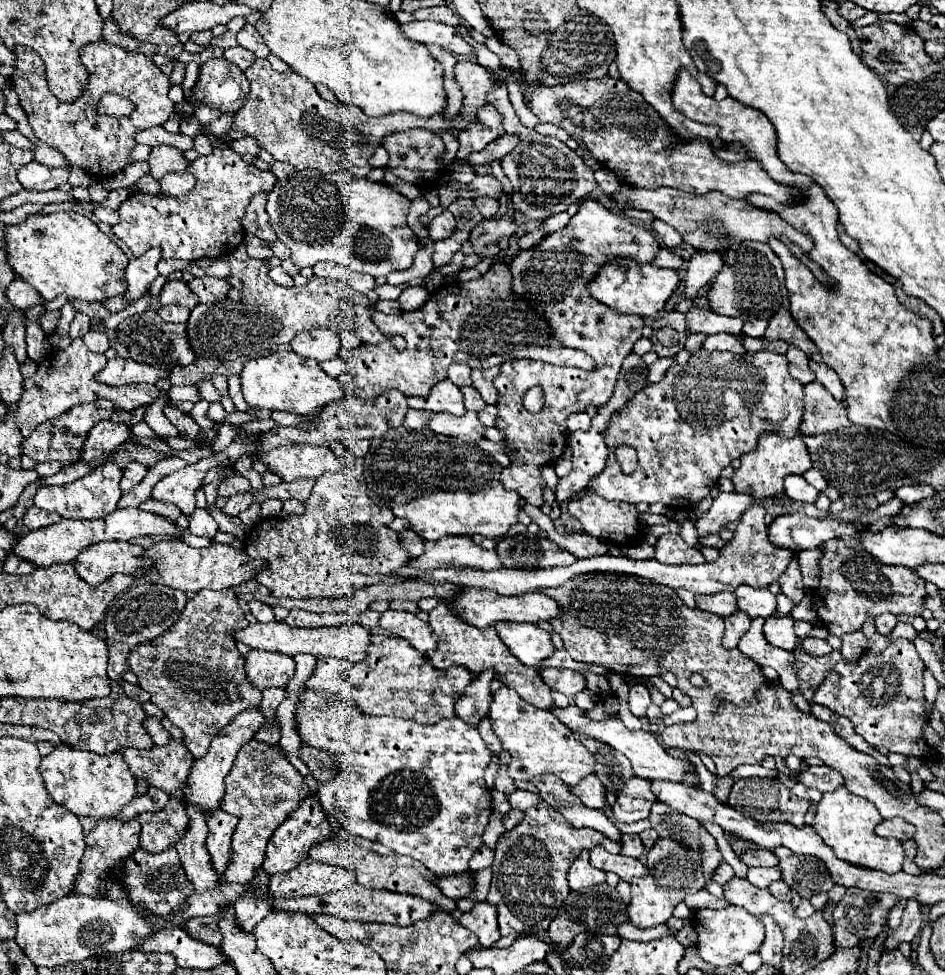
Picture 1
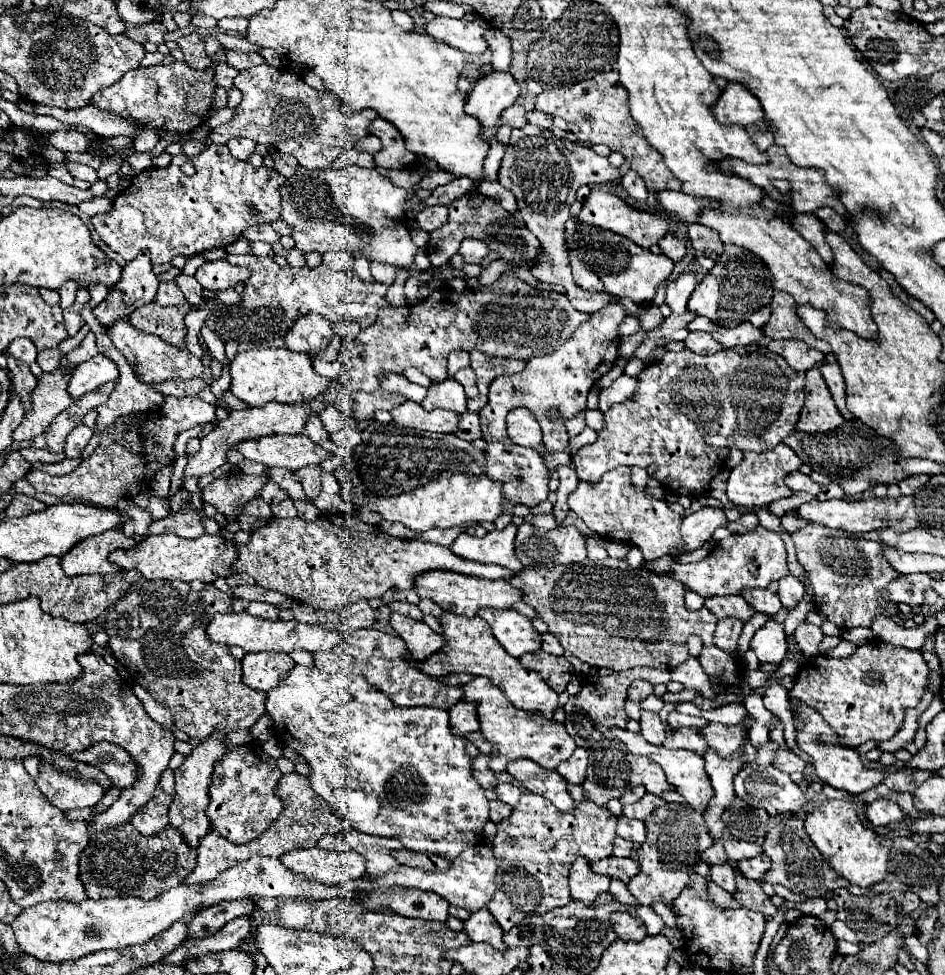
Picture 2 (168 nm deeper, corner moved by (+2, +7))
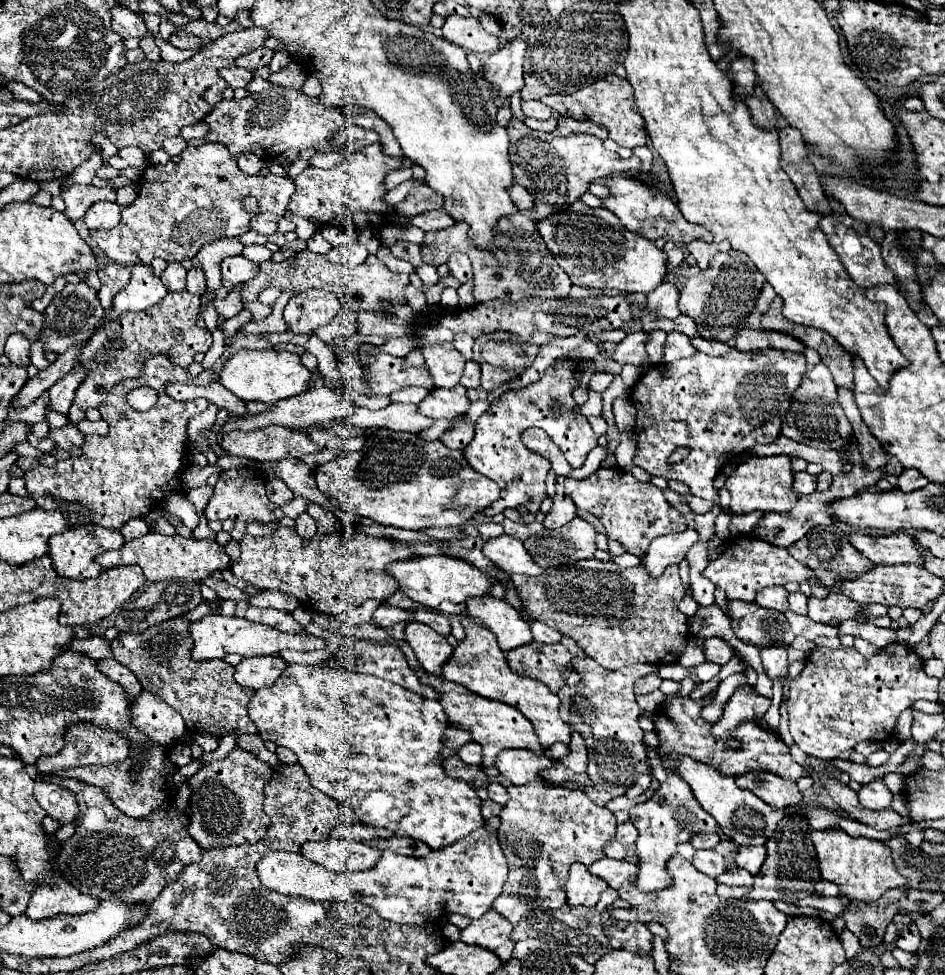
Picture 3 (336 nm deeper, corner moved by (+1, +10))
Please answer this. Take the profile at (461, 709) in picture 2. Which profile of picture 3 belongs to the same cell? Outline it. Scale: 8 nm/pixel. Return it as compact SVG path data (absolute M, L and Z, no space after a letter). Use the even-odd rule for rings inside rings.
M448 726L444 732L444 746L448 748L460 748L466 742L472 740L472 734L468 734L468 730L460 730L458 726Z

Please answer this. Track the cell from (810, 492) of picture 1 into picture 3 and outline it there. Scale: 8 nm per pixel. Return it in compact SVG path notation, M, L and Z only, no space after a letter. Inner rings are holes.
M796 472L794 474L794 484L792 490L800 496L800 494L812 494L816 492L816 476L808 474L808 472Z

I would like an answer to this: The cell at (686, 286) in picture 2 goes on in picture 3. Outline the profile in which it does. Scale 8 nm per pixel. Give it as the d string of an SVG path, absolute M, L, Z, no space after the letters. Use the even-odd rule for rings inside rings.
M662 282L656 290L648 294L648 308L662 318L678 318L680 316L678 298L680 290L672 282Z

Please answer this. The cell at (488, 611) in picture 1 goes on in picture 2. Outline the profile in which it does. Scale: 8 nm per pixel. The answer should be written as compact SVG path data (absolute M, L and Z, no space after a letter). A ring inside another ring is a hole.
M433 569L433 571L421 573L419 577L415 577L413 589L417 591L417 595L421 599L431 599L443 611L457 613L457 615L465 615L465 617L475 617L477 611L483 609L483 607L491 607L491 609L511 609L513 603L521 601L519 589L515 589L505 579L491 581L491 579L471 577L471 575L463 575L463 573L455 573L455 571L445 571L445 569Z

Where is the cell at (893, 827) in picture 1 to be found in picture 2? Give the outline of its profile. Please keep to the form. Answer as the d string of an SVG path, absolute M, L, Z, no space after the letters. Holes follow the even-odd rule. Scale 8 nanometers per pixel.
M875 799L873 803L867 805L865 813L873 825L889 825L889 823L893 825L893 823L901 823L905 819L899 805L889 799Z

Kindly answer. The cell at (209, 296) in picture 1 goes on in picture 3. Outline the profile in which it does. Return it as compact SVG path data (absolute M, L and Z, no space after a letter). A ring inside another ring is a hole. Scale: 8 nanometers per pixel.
M244 256L224 258L220 268L222 268L222 278L234 284L244 284L246 280L252 280L258 274L258 264L246 260Z

